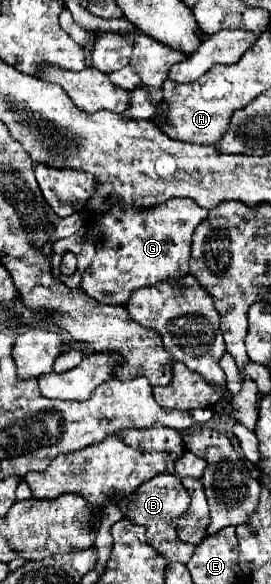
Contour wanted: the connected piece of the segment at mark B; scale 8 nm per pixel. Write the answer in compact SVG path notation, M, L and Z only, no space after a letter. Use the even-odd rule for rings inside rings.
M159 474L153 480L143 482L131 496L117 502L117 506L123 510L123 516L135 524L141 524L147 528L147 542L167 558L167 562L183 562L191 558L191 552L195 550L193 544L181 542L177 538L177 516L181 516L187 510L187 504L191 498L187 496L187 490L183 488L181 480L173 474Z

